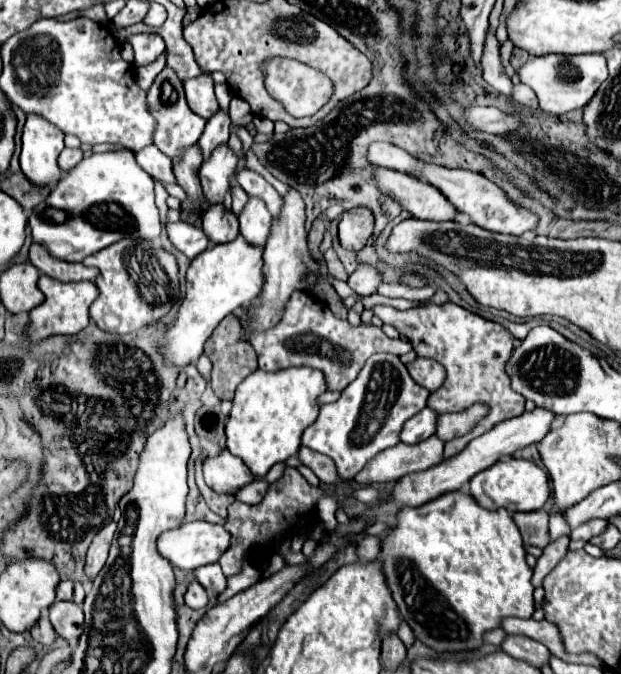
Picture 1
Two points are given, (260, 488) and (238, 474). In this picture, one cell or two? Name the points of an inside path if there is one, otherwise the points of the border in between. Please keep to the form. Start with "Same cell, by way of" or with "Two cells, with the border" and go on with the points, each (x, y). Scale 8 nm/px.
Two cells, with the border (233, 495), (234, 493), (237, 493), (244, 485), (251, 483), (255, 478)

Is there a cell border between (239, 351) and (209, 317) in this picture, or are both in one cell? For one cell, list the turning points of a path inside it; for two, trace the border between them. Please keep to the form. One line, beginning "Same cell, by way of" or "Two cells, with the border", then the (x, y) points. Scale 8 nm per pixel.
Two cells, with the border (203, 353), (206, 341), (214, 332), (214, 329), (222, 322), (222, 319), (228, 315), (236, 314)

